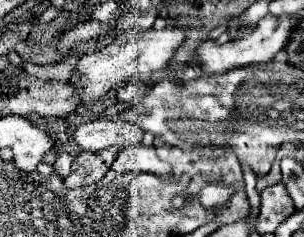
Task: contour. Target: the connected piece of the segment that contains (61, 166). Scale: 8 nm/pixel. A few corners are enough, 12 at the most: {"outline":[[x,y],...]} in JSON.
{"outline":[[59,152],[53,164],[55,174],[65,178],[71,170],[71,154]]}

